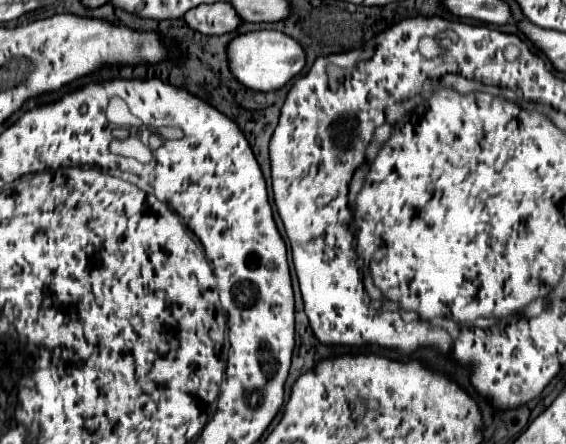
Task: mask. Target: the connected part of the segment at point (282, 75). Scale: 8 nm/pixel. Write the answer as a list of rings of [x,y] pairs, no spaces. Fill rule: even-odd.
[[[251,31],[237,35],[227,43],[227,65],[233,77],[255,91],[275,91],[291,81],[305,67],[301,45],[281,31]]]

